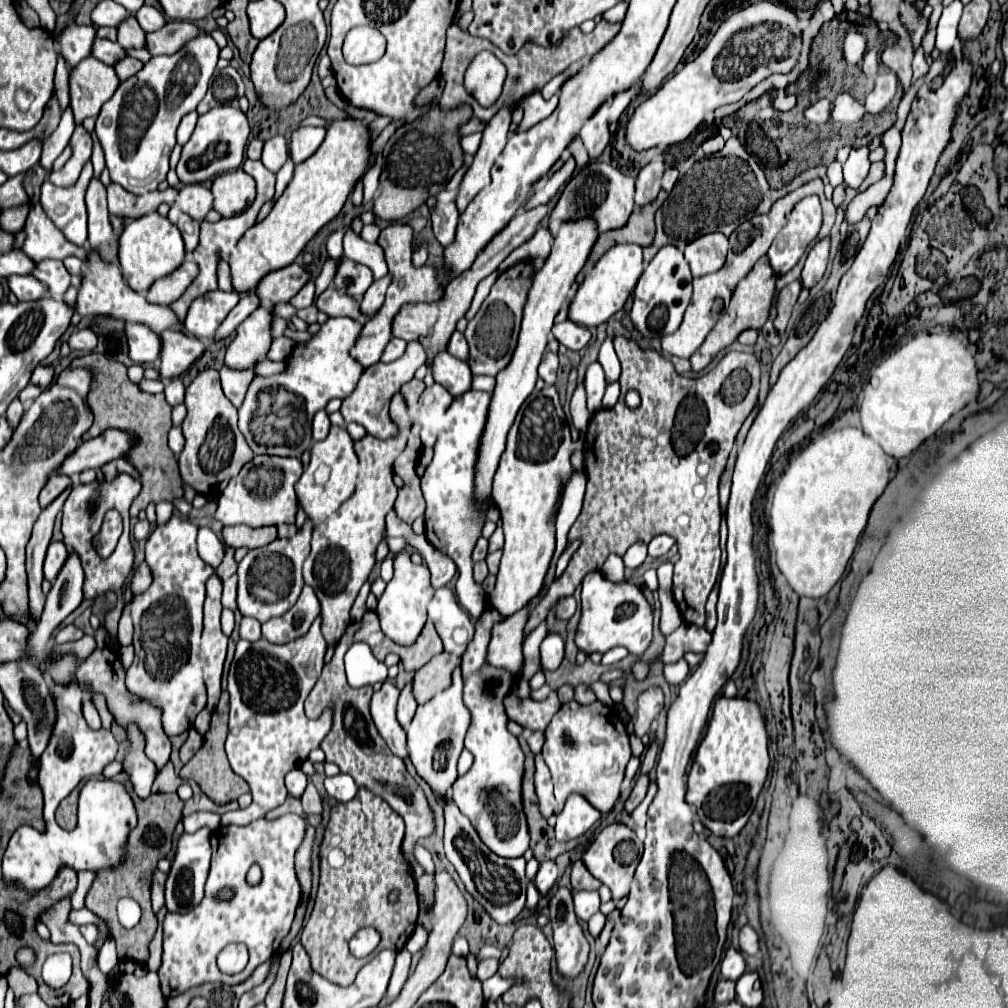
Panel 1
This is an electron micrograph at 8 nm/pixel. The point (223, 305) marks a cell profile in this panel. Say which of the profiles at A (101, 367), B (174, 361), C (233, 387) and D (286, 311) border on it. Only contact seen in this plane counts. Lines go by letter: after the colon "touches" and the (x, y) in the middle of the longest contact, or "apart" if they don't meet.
A: apart
B: touches (195, 336)
C: apart
D: apart

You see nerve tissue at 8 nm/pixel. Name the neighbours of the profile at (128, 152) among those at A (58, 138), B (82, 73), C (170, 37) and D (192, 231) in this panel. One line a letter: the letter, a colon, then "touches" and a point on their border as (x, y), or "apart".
A: apart
B: touches (108, 99)
C: touches (180, 47)
D: apart

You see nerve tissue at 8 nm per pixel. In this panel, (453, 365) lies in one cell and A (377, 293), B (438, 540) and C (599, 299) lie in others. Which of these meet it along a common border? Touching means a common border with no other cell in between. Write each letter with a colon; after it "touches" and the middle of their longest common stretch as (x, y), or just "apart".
A: apart
B: touches (462, 393)
C: apart

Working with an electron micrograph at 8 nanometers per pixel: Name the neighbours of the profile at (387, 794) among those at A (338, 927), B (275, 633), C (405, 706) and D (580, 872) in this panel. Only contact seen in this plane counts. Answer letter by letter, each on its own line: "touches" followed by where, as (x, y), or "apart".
A: touches (386, 802)
B: apart
C: apart
D: apart

